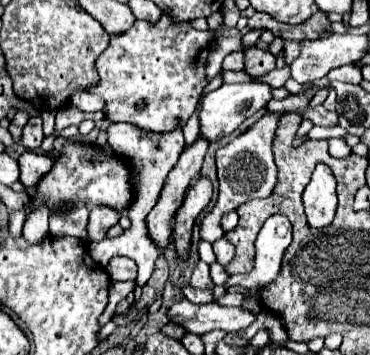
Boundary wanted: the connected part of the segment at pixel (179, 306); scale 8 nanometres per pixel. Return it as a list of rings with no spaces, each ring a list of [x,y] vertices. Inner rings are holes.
[[[180,300],[174,306],[170,306],[170,310],[168,310],[170,322],[174,322],[194,334],[206,334],[216,328],[226,330],[226,332],[242,330],[242,328],[250,326],[254,322],[254,318],[256,318],[256,314],[252,314],[248,310],[226,308],[226,306],[218,308],[216,302],[196,306],[188,300]]]

